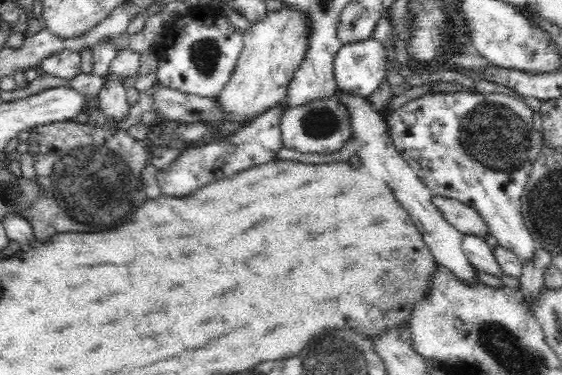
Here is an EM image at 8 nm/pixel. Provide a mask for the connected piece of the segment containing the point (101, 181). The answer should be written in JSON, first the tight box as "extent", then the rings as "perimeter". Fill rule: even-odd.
{"extent":[22,125,148,242],"perimeter":[[[38,125],[33,127],[28,140],[35,178],[42,186],[42,196],[26,212],[22,212],[22,215],[32,226],[35,241],[48,242],[57,233],[110,231],[126,224],[130,214],[134,214],[134,210],[138,210],[144,204],[147,195],[141,172],[146,166],[148,144],[130,138],[126,131],[104,130],[94,128],[94,125]]]}

